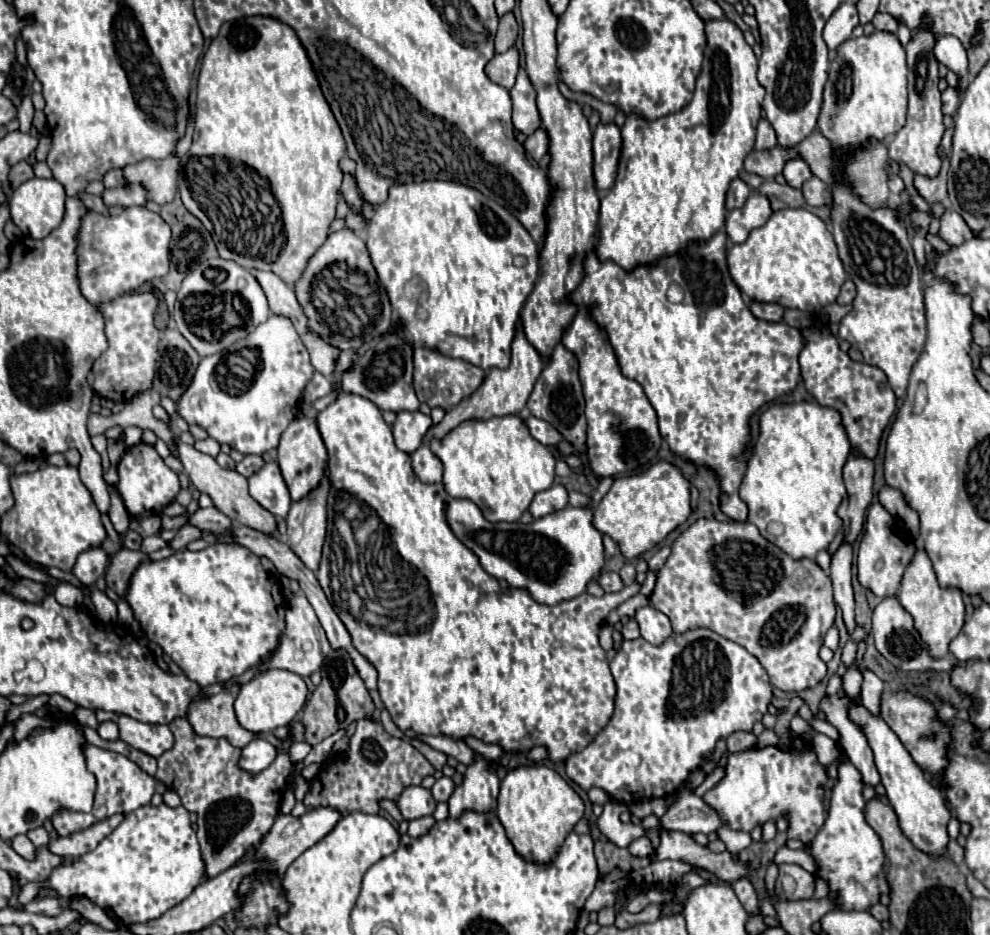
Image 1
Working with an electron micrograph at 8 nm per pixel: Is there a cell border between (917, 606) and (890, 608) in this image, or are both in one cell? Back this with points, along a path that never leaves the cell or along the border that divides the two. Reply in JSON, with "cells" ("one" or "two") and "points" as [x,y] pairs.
{"cells":"two","points":[[896,595],[900,604],[914,618],[914,626],[922,640],[926,643],[930,656],[934,656],[934,658],[950,656]]}

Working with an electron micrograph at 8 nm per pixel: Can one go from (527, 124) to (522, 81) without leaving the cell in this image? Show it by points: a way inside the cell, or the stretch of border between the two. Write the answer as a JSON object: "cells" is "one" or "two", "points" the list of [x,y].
{"cells":"one","points":[[528,118],[531,103]]}

